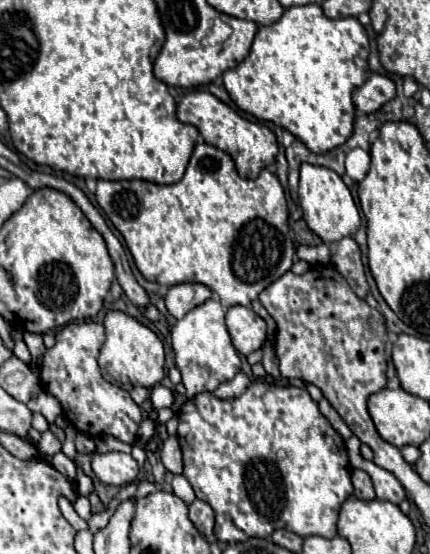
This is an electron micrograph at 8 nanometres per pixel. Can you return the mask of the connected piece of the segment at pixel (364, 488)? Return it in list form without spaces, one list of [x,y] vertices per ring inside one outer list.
[[[353,469],[351,471],[351,479],[353,479],[353,487],[355,487],[355,497],[359,499],[375,499],[375,491],[373,491],[373,483],[371,477],[361,471],[361,469]]]

